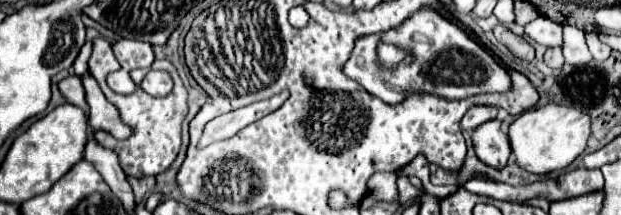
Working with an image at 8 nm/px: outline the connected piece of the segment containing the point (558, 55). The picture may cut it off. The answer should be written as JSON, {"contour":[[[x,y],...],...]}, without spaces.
{"contour":[[[557,47],[547,49],[547,53],[545,53],[545,63],[547,63],[549,67],[563,67],[563,53],[561,53],[561,49],[557,49]]]}

